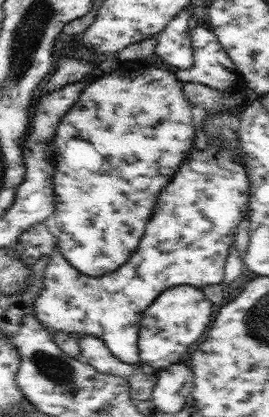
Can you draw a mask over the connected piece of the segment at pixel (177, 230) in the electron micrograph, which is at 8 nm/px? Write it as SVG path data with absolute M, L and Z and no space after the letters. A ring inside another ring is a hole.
M241 105L241 107L237 107L235 111L212 111L210 113L205 112L205 117L202 121L202 130L207 134L205 137L209 141L207 141L207 147L205 149L197 149L193 147L191 149L190 156L187 156L185 161L181 163L179 169L173 175L173 179L167 183L165 187L161 190L157 198L157 207L155 207L155 211L153 211L153 215L151 215L151 219L147 221L143 237L137 246L137 249L131 254L131 257L127 260L127 263L124 263L119 269L115 271L106 273L105 275L100 275L99 277L91 277L81 273L79 270L76 270L67 259L64 258L64 255L61 253L61 250L55 248L53 250L51 259L49 263L47 263L47 267L44 269L44 274L40 279L40 283L42 284L42 290L38 295L35 303L33 304L33 313L39 318L39 321L51 329L51 331L55 332L63 332L65 334L77 334L81 337L83 334L89 334L95 337L98 337L100 340L105 342L107 348L111 351L112 355L115 355L115 358L119 358L123 363L130 364L141 364L139 358L139 347L138 345L138 337L139 337L139 322L143 317L144 310L147 309L159 297L159 294L162 291L165 291L168 287L178 286L178 285L192 285L198 288L205 287L205 285L217 285L221 284L224 276L224 269L226 264L226 259L228 258L230 252L230 245L235 241L235 235L237 233L237 227L239 227L239 223L241 220L248 216L247 213L247 204L250 196L250 181L246 172L246 167L244 166L244 159L238 155L237 145L239 144L239 137L237 137L238 131L234 128L232 124L233 117L241 116L241 113L244 111L245 105Z

